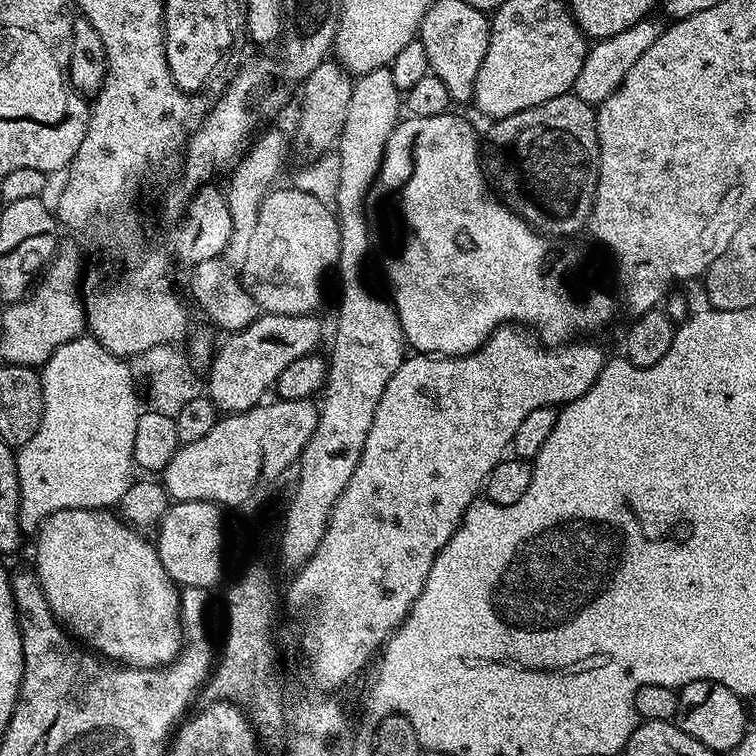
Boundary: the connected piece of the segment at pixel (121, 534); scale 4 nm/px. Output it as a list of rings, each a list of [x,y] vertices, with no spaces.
[[[102,508],[58,510],[54,515],[49,516],[35,533],[36,565],[34,565],[34,571],[40,583],[40,589],[46,594],[48,609],[52,611],[52,615],[60,621],[61,625],[77,641],[83,642],[91,651],[99,654],[101,657],[125,666],[131,666],[133,668],[163,668],[171,664],[180,655],[186,643],[186,633],[180,619],[181,589],[178,587],[176,581],[170,578],[166,566],[162,566],[162,558],[158,554],[155,543],[149,537],[147,540],[144,536],[147,535],[141,534],[112,510]]]

